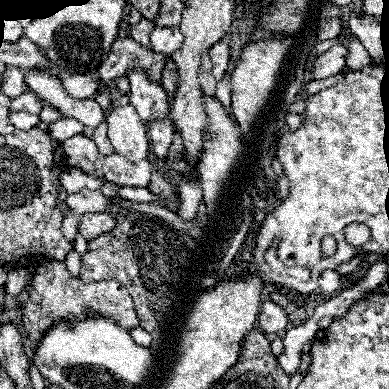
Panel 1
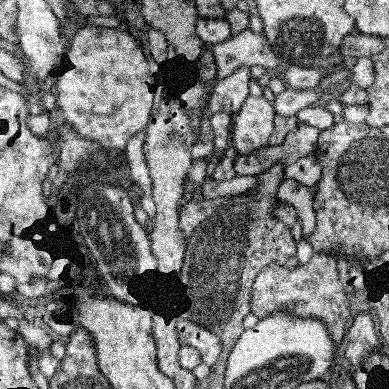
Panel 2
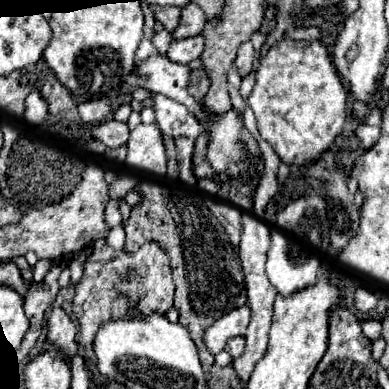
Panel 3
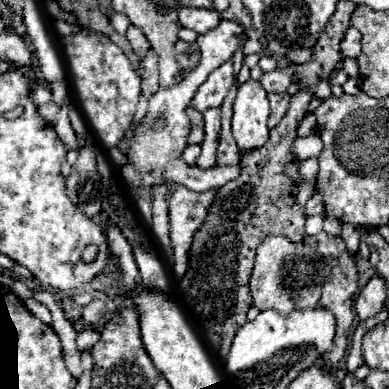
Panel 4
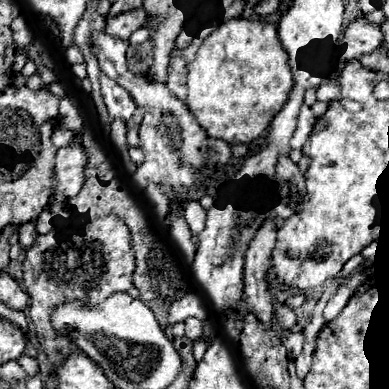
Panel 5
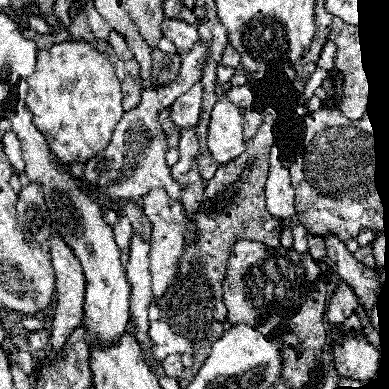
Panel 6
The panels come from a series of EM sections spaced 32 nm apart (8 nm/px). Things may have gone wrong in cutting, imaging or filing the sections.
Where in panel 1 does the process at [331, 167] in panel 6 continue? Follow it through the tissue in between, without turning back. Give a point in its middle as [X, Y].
[20, 225]

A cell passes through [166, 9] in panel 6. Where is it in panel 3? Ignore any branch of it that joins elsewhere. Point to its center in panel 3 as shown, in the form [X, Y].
[193, 21]

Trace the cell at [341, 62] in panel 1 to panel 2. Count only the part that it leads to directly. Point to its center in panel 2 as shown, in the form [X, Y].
[10, 67]

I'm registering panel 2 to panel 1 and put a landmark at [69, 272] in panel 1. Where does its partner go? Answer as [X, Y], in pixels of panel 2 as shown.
[307, 263]

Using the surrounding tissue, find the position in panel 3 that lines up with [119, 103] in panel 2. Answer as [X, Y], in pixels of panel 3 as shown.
[285, 116]

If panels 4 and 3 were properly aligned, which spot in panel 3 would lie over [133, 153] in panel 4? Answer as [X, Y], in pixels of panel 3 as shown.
[263, 169]

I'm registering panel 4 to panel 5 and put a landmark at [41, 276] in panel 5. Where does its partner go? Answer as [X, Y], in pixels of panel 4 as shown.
[338, 280]

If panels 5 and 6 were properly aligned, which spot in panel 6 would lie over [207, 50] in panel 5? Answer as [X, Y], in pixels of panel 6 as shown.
[103, 66]

